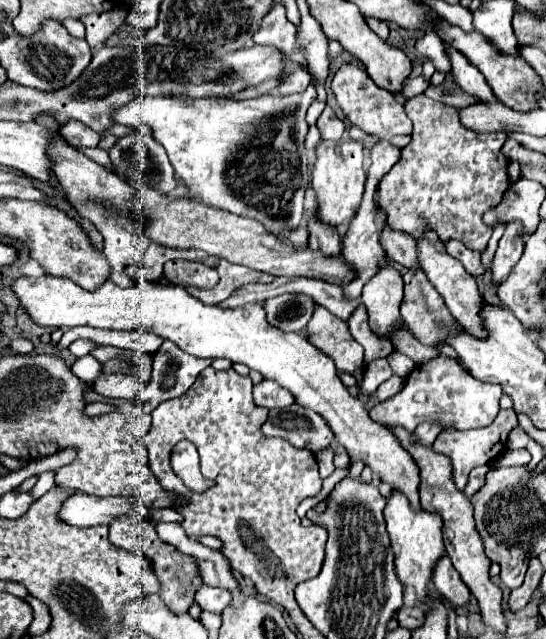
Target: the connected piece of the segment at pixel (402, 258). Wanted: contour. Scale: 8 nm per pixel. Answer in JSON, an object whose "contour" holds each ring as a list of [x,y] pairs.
{"contour":[[[384,222],[382,234],[380,234],[380,244],[392,262],[398,262],[406,268],[418,268],[414,238],[410,234],[406,234],[402,230],[394,230],[394,228],[390,228],[388,222]]]}

